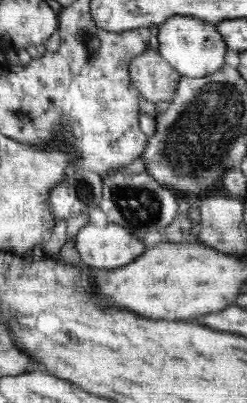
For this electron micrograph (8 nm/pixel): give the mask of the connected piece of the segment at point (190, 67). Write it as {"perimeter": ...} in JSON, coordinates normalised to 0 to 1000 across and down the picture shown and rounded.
{"perimeter":[[[692,42],[640,67],[644,134],[729,191],[826,194],[899,174],[919,134],[919,107],[895,94],[874,57],[818,52],[781,42]]]}

